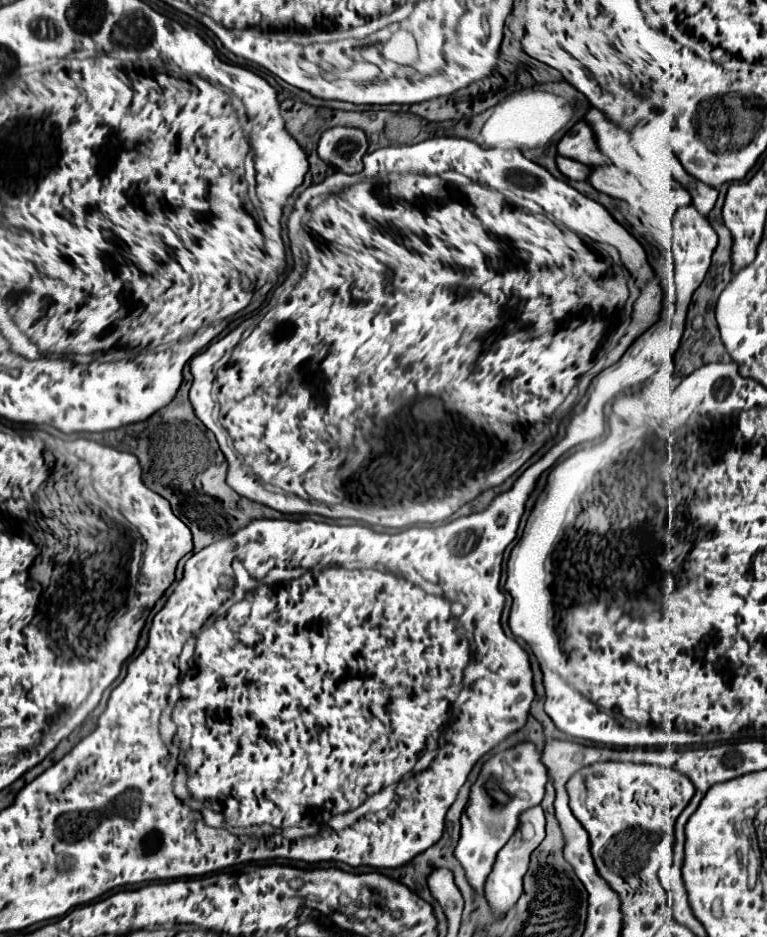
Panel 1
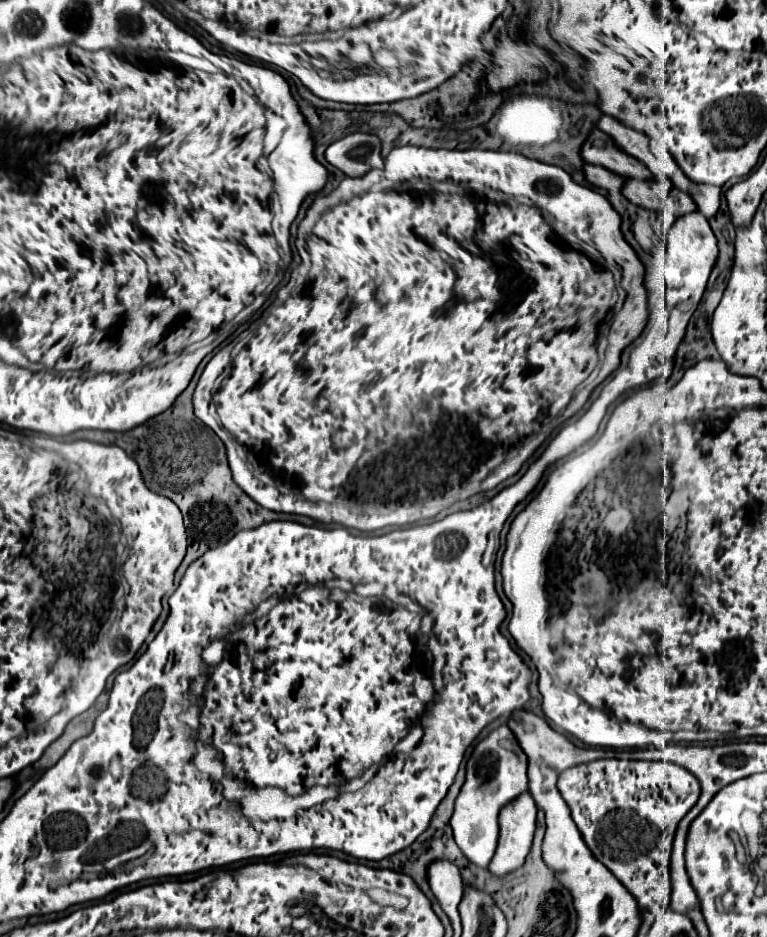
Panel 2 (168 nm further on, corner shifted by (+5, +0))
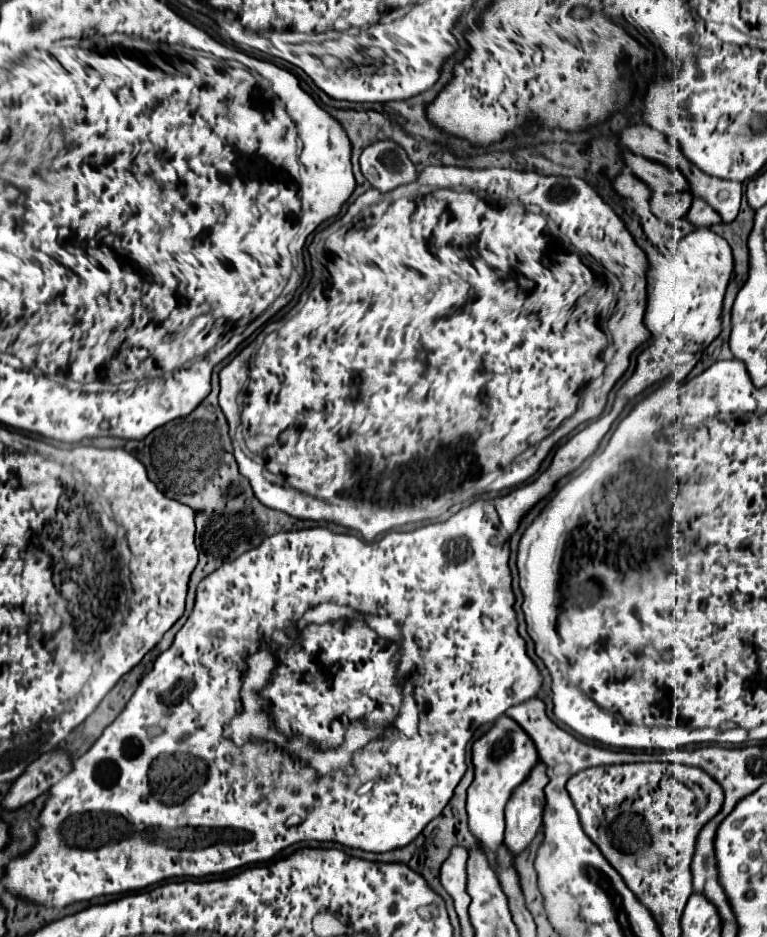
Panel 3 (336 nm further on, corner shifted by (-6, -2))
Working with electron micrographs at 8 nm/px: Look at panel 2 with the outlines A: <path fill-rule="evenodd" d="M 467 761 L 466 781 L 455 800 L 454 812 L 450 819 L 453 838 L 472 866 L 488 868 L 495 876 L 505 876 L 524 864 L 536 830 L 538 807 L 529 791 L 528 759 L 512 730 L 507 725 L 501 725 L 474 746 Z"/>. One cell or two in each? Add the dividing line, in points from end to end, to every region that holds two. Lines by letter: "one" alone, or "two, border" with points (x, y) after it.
A: two, border (528, 791), (523, 791), (500, 809), (497, 815), (498, 837), (488, 867)

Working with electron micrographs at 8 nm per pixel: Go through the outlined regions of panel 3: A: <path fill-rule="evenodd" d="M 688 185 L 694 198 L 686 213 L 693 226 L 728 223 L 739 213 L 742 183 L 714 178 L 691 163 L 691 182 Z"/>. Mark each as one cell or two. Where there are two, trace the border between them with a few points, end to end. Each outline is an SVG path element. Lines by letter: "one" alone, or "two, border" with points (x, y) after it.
A: two, border (694, 197), (698, 196), (706, 201), (716, 211), (722, 221)

